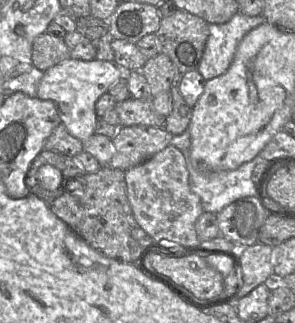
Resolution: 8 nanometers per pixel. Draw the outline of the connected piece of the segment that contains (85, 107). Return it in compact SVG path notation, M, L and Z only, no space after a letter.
M70 57L44 71L38 85L37 97L53 101L60 120L69 133L83 142L95 133L95 125L99 118L95 111L96 101L124 75L124 70L114 61L85 61Z

